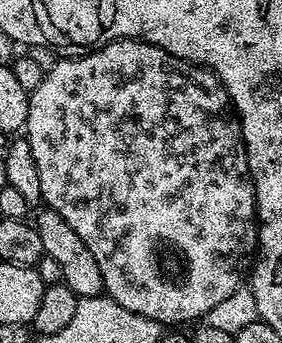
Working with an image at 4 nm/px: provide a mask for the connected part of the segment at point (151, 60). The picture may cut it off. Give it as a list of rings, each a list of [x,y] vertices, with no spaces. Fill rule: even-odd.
[[[114,40],[84,56],[71,55],[69,59],[59,59],[58,64],[43,75],[40,86],[29,93],[30,105],[24,138],[32,150],[36,170],[40,173],[40,190],[45,207],[56,210],[56,214],[60,214],[60,218],[64,218],[64,222],[68,222],[68,226],[80,234],[84,246],[92,250],[96,266],[100,266],[105,295],[124,306],[124,310],[132,310],[132,314],[140,314],[163,326],[186,326],[182,324],[189,320],[201,321],[208,310],[213,310],[218,303],[224,302],[224,298],[228,298],[228,294],[243,287],[258,246],[254,179],[242,141],[242,125],[238,122],[230,97],[226,95],[226,87],[209,68],[169,56],[163,48],[146,44],[143,40]],[[158,243],[171,244],[176,251],[182,252],[182,260],[186,263],[186,284],[173,284],[162,273],[162,268],[158,265]]]

